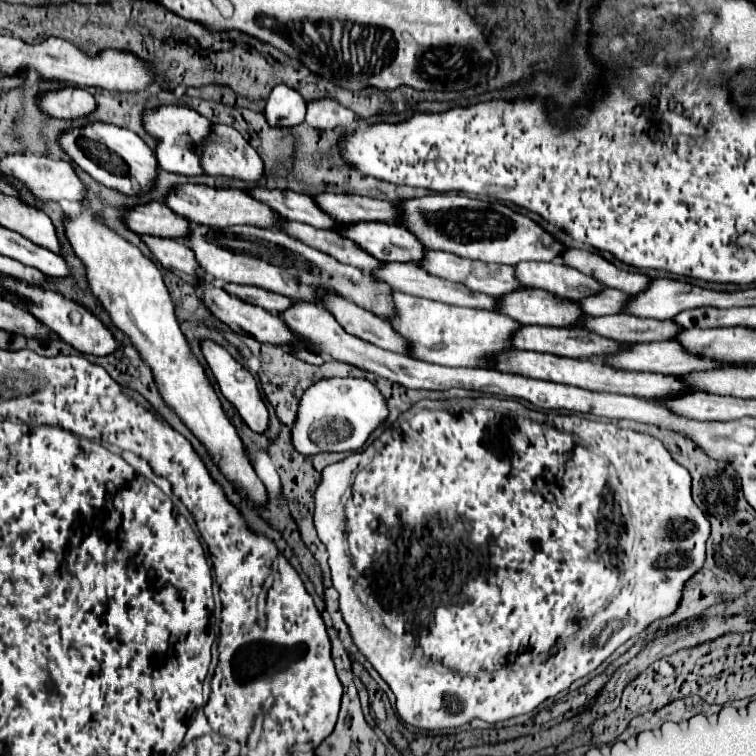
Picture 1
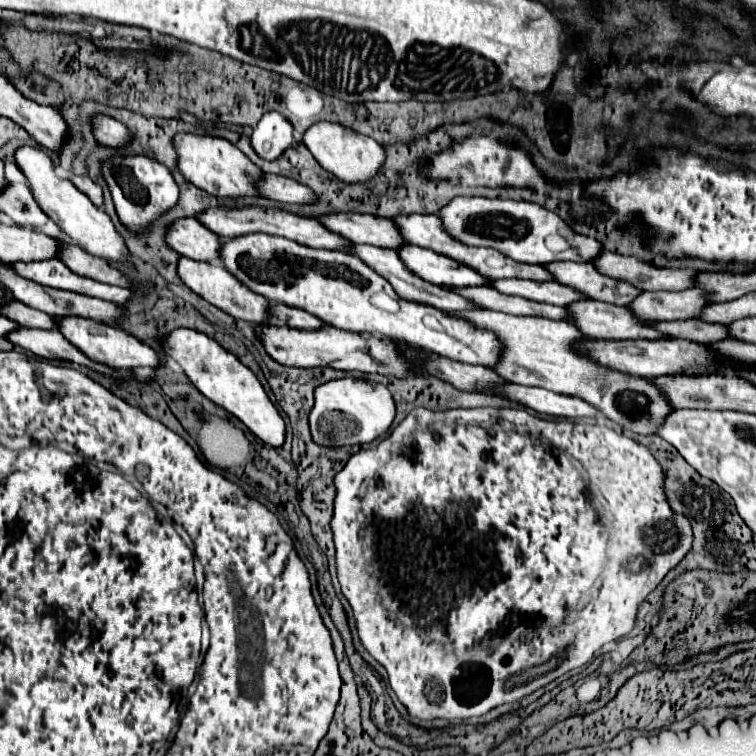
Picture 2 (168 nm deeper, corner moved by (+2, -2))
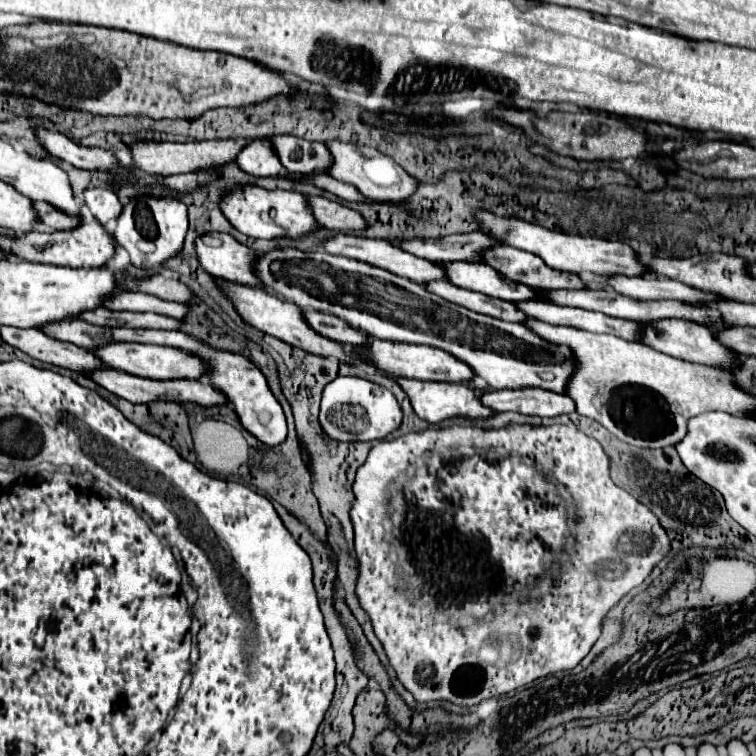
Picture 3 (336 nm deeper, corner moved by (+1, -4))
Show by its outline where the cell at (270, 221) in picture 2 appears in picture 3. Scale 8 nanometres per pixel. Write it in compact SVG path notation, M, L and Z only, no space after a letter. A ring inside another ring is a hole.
M339 233L335 237L329 237L329 239L321 241L321 247L323 247L323 251L327 251L331 255L345 255L349 259L359 259L359 261L365 261L369 265L375 265L375 267L381 267L381 269L389 269L391 273L401 275L401 277L407 277L407 279L411 279L415 283L427 283L427 281L433 281L433 279L445 279L445 271L443 271L441 265L435 265L433 261L415 257L411 253L405 253L405 251L401 251L401 249L393 247L391 243L381 241L381 239L355 237L355 235Z

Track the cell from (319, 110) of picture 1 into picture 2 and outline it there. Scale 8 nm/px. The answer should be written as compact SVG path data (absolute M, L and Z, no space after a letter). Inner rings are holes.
M316 123L312 125L304 137L302 143L308 147L308 151L314 155L314 159L328 171L332 173L336 179L340 179L342 183L354 185L354 183L366 183L370 179L374 179L374 175L384 167L384 147L378 145L374 139L360 135L352 129L346 129L340 123Z

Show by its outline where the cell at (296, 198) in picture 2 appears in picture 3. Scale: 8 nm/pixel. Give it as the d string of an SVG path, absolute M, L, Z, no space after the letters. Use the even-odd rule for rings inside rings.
M307 195L307 205L313 211L315 221L327 229L333 229L333 231L363 229L367 225L365 219L357 211L353 211L337 201L329 201L325 197Z

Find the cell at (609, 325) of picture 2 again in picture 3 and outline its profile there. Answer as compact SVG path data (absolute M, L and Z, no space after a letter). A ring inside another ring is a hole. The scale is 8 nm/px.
M659 319L653 323L647 323L647 329L643 329L643 337L639 337L641 343L653 347L655 351L661 351L665 355L677 357L677 359L685 359L691 363L701 363L701 365L713 365L713 367L735 367L735 351L723 347L713 333L703 327L703 325L695 325L691 321L683 321L683 319Z

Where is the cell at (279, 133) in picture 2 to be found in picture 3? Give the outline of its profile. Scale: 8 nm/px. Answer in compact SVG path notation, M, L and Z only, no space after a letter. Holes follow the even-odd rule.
M263 139L251 141L237 157L237 163L243 171L259 177L267 175L279 175L283 171L283 165L279 165L279 157L275 157L275 149L267 145Z

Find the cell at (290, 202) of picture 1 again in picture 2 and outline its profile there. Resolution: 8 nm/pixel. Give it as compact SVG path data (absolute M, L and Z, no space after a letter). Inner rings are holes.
M328 215L320 217L326 227L332 231L340 231L340 235L346 235L346 239L354 243L368 243L374 247L394 249L398 251L408 241L402 237L398 225L392 219L380 219L372 215Z

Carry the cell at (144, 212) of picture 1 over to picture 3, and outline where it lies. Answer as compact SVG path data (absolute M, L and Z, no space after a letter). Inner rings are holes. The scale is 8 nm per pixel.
M207 233L195 239L199 265L213 277L227 277L241 285L255 285L257 277L251 271L255 251L241 245L227 233Z

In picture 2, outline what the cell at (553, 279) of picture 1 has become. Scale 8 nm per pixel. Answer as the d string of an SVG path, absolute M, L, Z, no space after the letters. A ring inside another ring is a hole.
M550 263L548 267L554 271L554 279L558 283L578 287L578 291L586 291L586 295L596 301L628 305L642 293L638 287L622 279L602 275L594 263Z

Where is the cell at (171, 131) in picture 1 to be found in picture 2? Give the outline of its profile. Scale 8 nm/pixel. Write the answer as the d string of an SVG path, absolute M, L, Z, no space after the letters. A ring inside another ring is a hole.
M180 133L174 139L176 153L178 153L178 169L180 173L194 183L196 187L204 189L214 197L260 197L258 183L262 181L264 173L256 167L242 151L238 151L230 141L220 137L202 137Z

